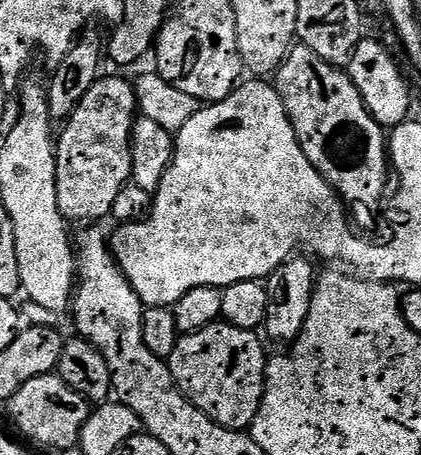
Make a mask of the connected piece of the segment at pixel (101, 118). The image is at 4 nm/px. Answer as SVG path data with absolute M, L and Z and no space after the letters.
M107 76L95 81L95 85L89 90L89 94L85 94L85 98L81 98L81 106L77 106L77 110L73 110L73 114L62 125L63 133L58 133L57 147L55 149L55 177L57 178L57 206L61 210L63 219L68 222L74 220L87 220L83 222L99 222L99 219L110 217L113 210L113 201L117 199L117 194L121 194L121 190L131 180L131 131L137 119L137 109L139 99L135 96L135 85L129 79L123 76Z

